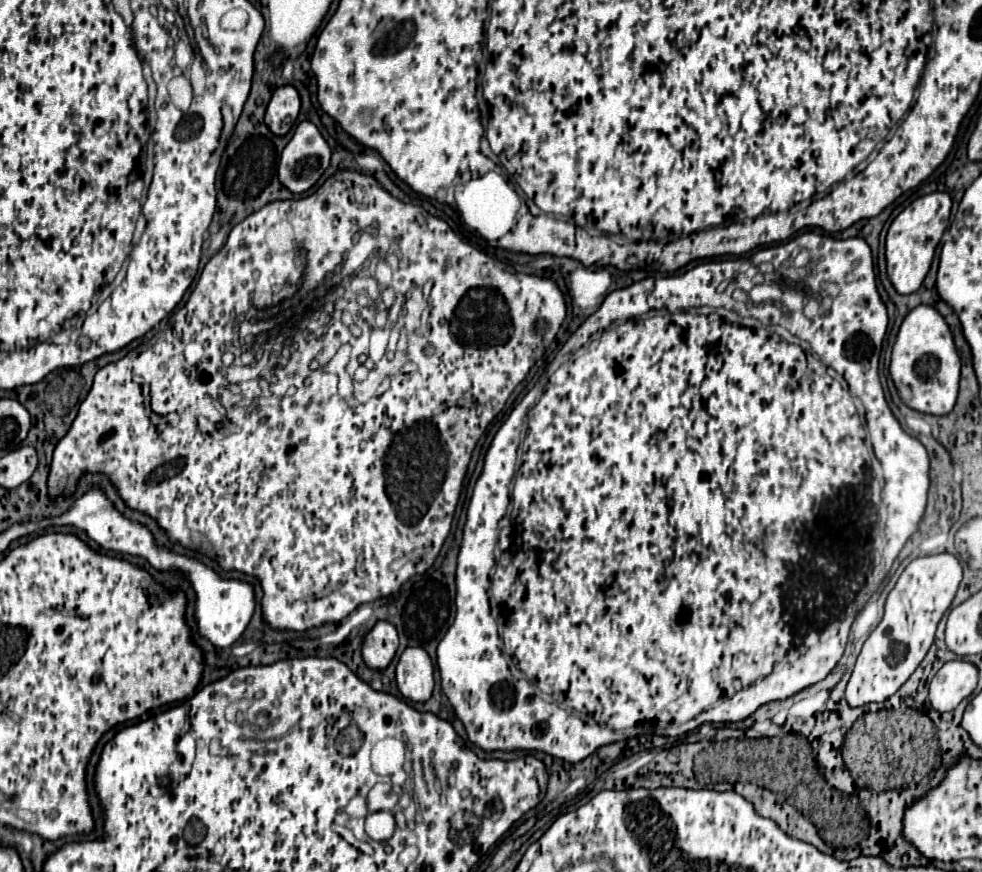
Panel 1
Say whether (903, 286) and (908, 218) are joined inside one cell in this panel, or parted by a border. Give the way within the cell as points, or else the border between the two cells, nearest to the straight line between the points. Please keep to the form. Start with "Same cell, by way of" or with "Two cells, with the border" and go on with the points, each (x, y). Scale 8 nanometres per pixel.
Same cell, by way of (904, 272), (909, 258)

